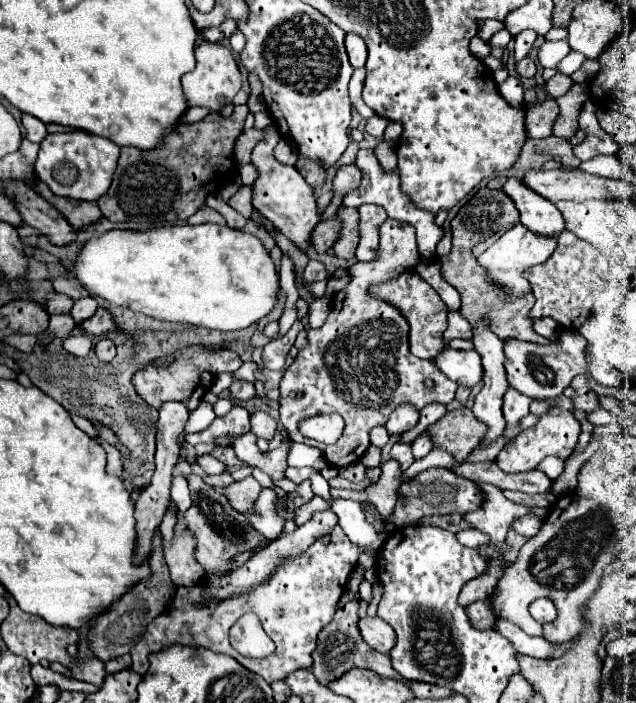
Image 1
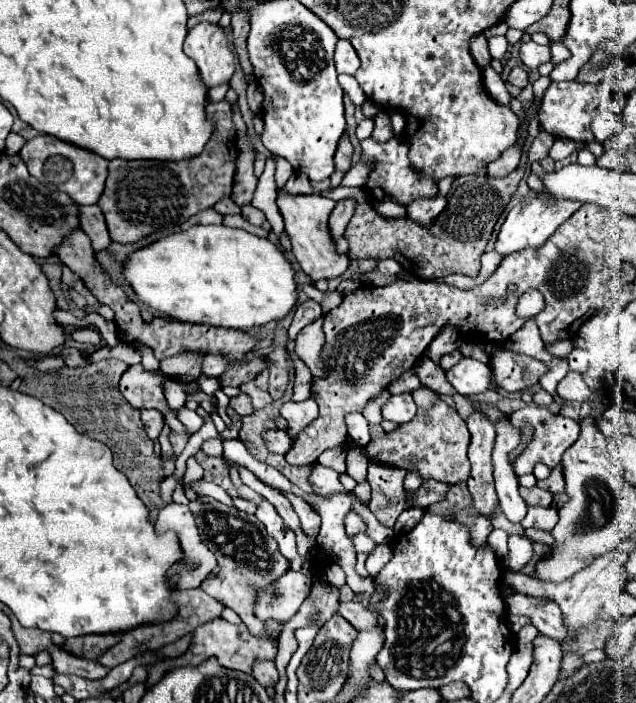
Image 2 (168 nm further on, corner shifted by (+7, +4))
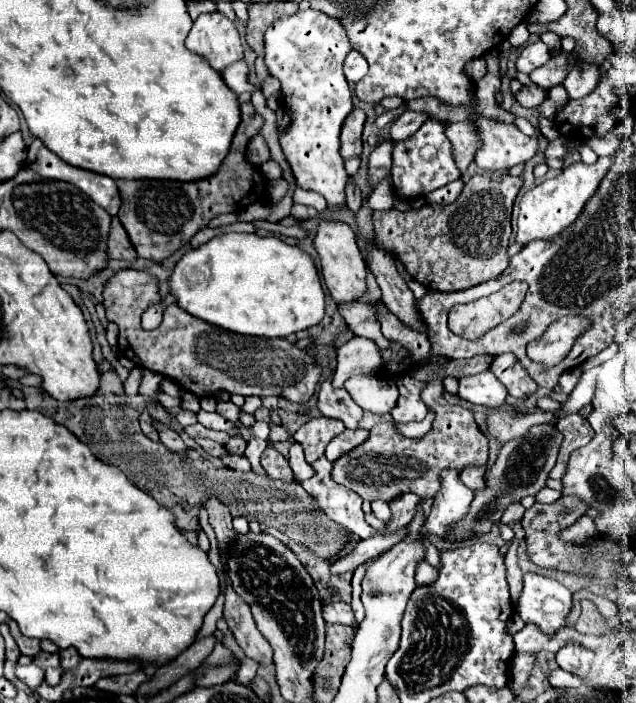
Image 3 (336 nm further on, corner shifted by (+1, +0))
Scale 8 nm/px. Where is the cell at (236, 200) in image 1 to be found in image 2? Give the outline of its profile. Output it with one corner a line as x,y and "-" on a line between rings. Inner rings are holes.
233,103
232,120
237,128
237,146
239,146
239,156
237,156
237,182
233,186
233,202
237,206
251,204
251,198
257,188
257,178
253,174
253,162
255,162
255,148
249,140
247,126
242,118
239,106

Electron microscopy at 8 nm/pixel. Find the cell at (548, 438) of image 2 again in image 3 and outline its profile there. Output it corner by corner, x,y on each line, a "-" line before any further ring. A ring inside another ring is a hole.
571,414
571,416
563,416
559,418
559,422
555,424
555,428
563,434
563,442
559,448
559,462
553,466
549,478
561,478
569,460
569,454
575,448
585,446
591,438
593,438
593,428
589,426
589,422
579,416
579,414

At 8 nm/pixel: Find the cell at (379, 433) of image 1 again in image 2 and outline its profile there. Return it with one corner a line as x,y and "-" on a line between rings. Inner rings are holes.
385,390
383,394
379,394
377,398
373,398
373,400
369,400
367,402
367,406
365,406
365,410
363,410
363,416
369,420
369,424
381,424
381,406
383,406
383,402
389,398
391,394
389,394
389,390

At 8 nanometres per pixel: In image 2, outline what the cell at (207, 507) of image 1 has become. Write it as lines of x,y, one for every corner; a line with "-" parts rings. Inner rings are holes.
201,496
197,502
191,502
191,510
203,542
215,554
219,564
219,574
215,578
205,578
201,588
223,606
235,610
253,636
267,636
265,622
255,616
255,604
261,592
265,592
289,570
287,558
279,552
277,542
267,534
257,516
229,508
209,496

